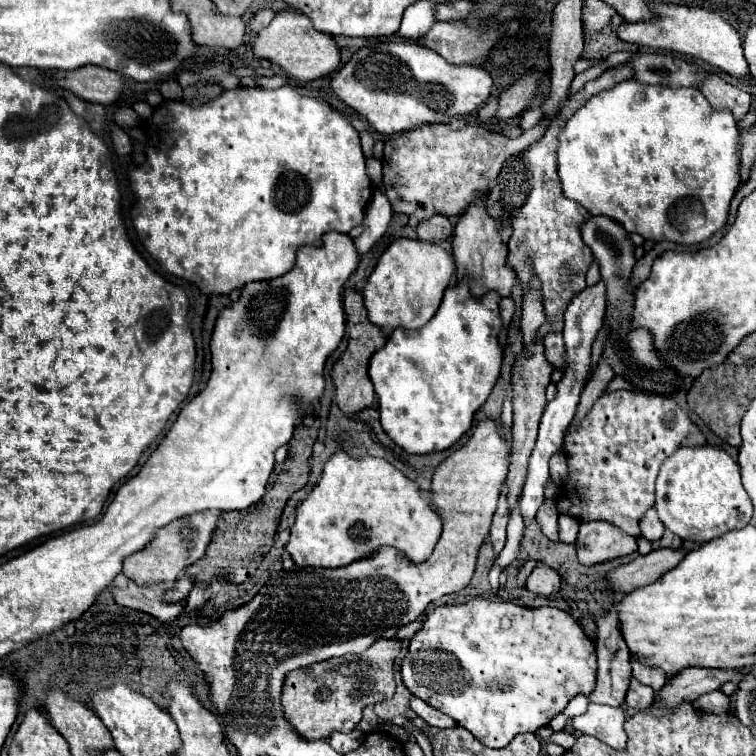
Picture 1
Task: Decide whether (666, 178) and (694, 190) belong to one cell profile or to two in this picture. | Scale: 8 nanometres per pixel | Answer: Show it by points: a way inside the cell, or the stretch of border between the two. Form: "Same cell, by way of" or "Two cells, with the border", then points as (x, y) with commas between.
Same cell, by way of (690, 191)

